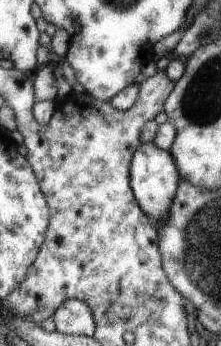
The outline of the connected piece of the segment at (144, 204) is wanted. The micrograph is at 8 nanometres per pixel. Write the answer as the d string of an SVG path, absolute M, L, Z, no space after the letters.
M153 141L138 145L137 151L130 164L130 188L134 193L138 206L146 213L146 216L154 223L163 222L168 216L172 200L176 195L179 180L177 163L172 155L159 149Z

